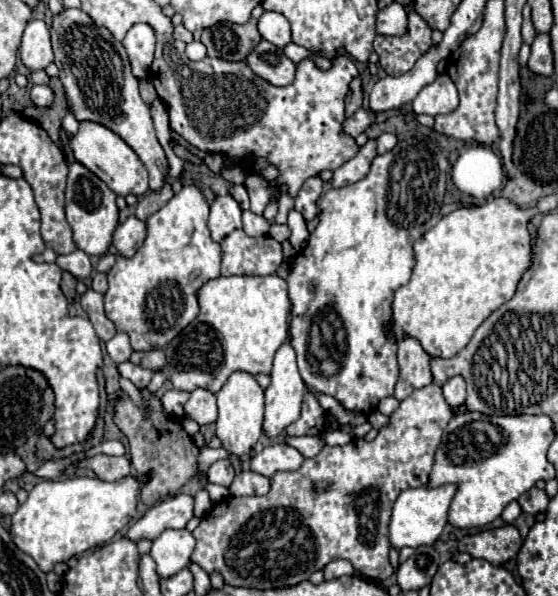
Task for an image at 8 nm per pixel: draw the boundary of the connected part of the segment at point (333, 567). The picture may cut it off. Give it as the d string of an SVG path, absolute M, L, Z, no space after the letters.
M335 558L335 560L331 560L325 568L323 568L323 572L325 572L325 580L331 580L331 578L339 578L339 576L345 576L345 574L353 574L355 572L355 568L347 562L347 560L341 560L341 558Z

